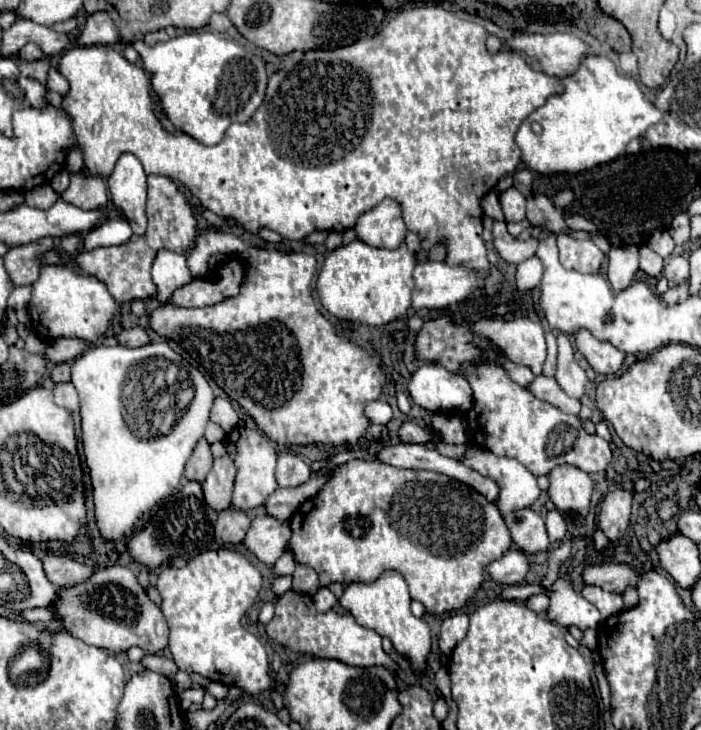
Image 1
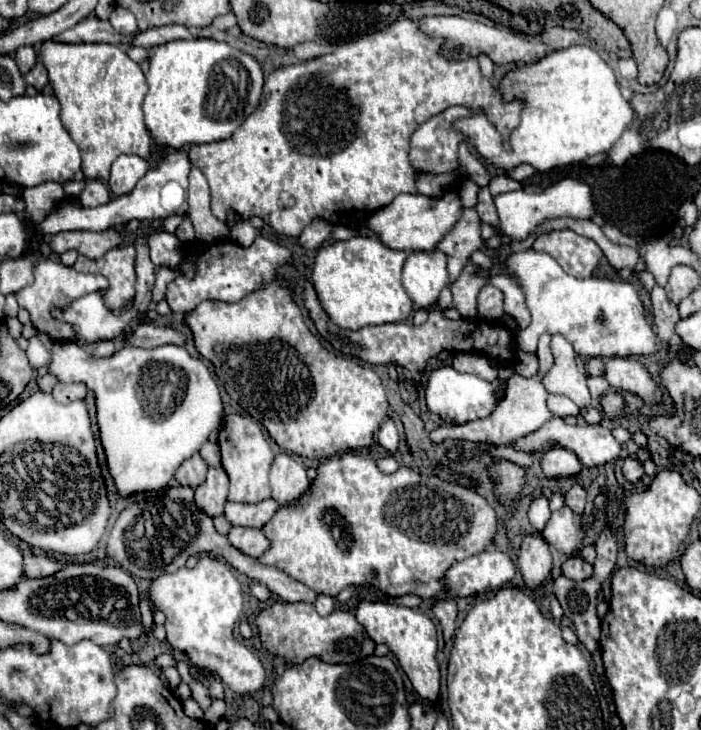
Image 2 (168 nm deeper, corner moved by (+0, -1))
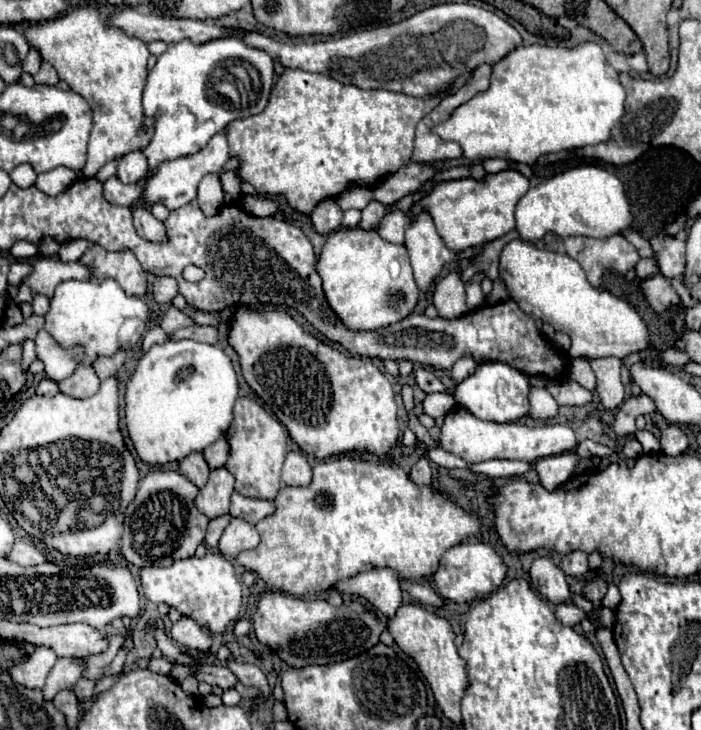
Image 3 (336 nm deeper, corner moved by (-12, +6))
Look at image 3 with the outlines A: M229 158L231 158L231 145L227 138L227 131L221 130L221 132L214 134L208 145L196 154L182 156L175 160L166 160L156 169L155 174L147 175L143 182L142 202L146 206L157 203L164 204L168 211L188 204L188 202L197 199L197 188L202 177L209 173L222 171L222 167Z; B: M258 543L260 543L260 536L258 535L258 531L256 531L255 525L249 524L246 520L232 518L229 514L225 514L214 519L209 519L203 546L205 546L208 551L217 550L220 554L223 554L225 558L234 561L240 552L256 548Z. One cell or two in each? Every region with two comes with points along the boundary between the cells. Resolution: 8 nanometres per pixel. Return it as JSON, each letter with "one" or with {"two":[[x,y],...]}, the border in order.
{"A":"one","B":{"two":[[232,518],[221,532],[217,540],[216,549]]}}

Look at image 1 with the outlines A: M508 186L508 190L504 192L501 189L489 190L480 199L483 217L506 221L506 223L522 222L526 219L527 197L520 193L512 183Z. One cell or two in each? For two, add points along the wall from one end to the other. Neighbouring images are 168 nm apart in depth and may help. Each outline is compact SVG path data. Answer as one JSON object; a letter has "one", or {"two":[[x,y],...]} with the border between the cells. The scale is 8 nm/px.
{"A":{"two":[[498,190],[498,203],[505,220]]}}

